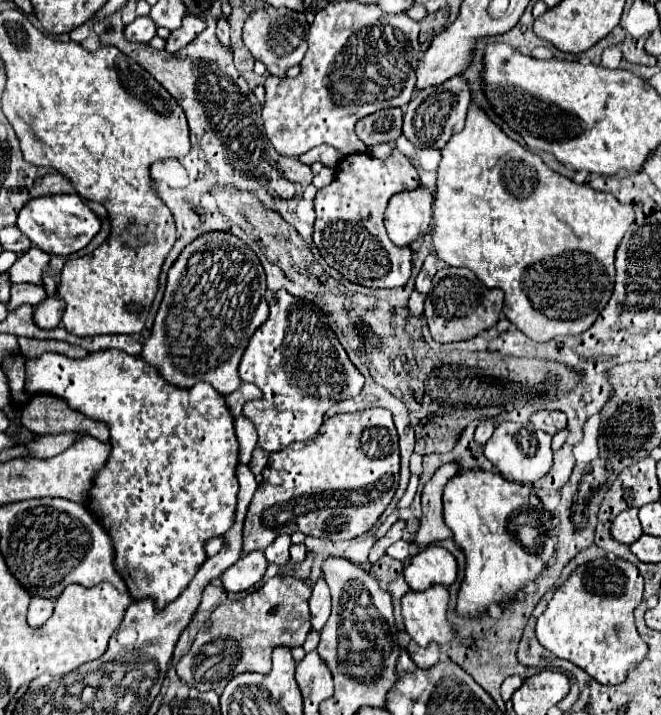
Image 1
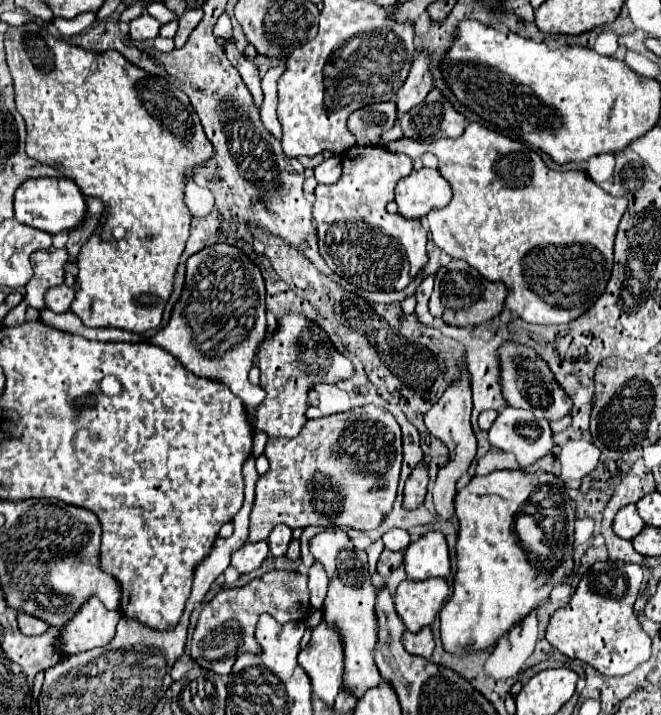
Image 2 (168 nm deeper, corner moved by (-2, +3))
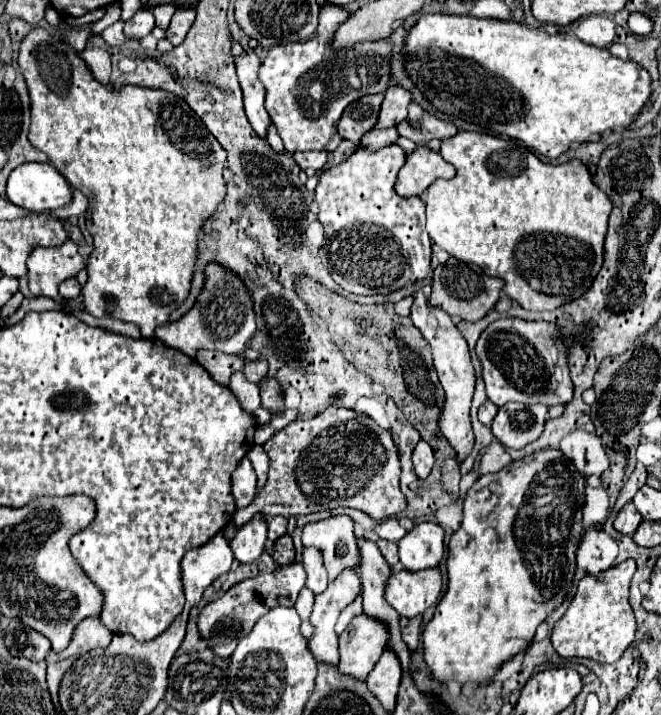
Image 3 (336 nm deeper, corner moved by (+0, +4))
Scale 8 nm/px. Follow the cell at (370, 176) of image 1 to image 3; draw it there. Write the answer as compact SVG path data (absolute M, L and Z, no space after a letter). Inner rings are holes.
M389 145L389 147L383 147L383 149L379 149L379 151L369 151L369 149L357 147L355 153L353 153L347 161L339 163L339 165L331 167L327 173L323 173L321 179L319 179L319 183L317 183L317 187L315 187L315 203L319 205L317 219L319 219L319 223L321 223L323 229L325 229L323 249L325 249L327 259L329 259L329 273L331 273L333 281L335 281L337 285L341 285L341 287L343 287L345 291L349 291L349 293L357 293L357 295L389 295L389 293L393 293L393 291L397 291L397 289L401 289L401 287L405 287L405 285L409 285L409 283L415 283L415 281L419 281L419 279L425 279L425 277L429 275L431 241L429 241L429 235L427 235L427 231L425 231L425 205L419 205L419 199L417 199L417 197L411 197L411 199L413 199L413 205L411 205L411 203L409 203L411 199L403 199L403 197L399 197L399 195L393 191L397 173L399 173L399 169L405 165L405 159L407 159L407 155L405 155L405 151L403 151L399 145Z

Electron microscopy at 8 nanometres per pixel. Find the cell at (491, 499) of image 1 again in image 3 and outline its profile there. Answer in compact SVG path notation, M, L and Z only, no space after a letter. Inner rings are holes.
M539 451L531 457L525 457L521 461L513 461L507 467L503 467L499 473L495 475L481 475L473 487L467 491L465 499L463 499L463 521L461 527L453 533L451 541L449 541L449 555L447 555L447 573L449 573L449 581L447 581L447 591L443 595L443 599L439 601L433 619L427 623L425 631L423 631L423 645L425 645L425 661L431 667L431 673L439 679L439 681L459 681L459 683L487 683L493 673L497 671L497 667L501 667L507 659L511 659L513 655L517 655L521 649L525 649L533 637L535 637L535 629L545 621L545 617L565 599L565 591L573 581L573 573L575 573L575 553L577 553L577 545L581 541L581 509L583 509L583 489L585 489L585 479L577 473L577 469L573 467L571 461L567 461L561 451Z

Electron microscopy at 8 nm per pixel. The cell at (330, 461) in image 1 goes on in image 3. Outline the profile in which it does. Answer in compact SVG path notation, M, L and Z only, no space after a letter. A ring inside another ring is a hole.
M331 407L311 419L295 419L283 431L275 433L263 445L263 449L271 459L269 477L267 483L259 489L255 501L247 509L235 511L233 523L237 529L249 523L255 515L263 515L265 519L281 515L289 519L289 517L309 515L315 511L327 511L335 507L353 507L367 513L375 521L383 521L405 509L405 497L399 491L401 469L399 469L397 445L391 437L391 431L379 427L375 421L371 421L361 413L355 413L351 409Z

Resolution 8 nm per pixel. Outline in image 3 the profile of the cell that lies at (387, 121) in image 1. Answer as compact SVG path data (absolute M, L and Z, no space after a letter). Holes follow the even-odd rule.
M379 93L379 95L361 97L359 101L351 103L343 111L343 117L339 119L339 125L337 125L339 135L343 139L349 139L355 145L359 145L361 139L363 139L363 135L377 125L381 101L383 101L383 95Z

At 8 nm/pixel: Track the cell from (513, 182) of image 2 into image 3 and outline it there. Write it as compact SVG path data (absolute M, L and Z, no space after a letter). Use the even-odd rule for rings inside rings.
M459 131L455 137L443 139L439 153L457 171L457 175L449 181L445 181L445 179L435 181L429 187L429 193L423 195L423 203L427 207L427 233L441 249L445 249L449 255L457 257L459 261L479 265L489 277L503 279L505 281L505 289L503 289L505 295L513 303L521 305L527 311L553 311L553 309L559 309L565 303L571 303L571 301L575 301L575 299L579 299L581 295L587 293L587 289L595 281L599 269L603 267L603 243L605 243L607 223L609 223L609 215L613 211L613 203L603 191L597 189L591 173L587 171L587 167L579 159L567 161L563 165L545 165L527 147L523 147L515 141L505 141L505 139L499 139L499 137L493 137L493 135L487 135L487 133L477 133L477 131Z

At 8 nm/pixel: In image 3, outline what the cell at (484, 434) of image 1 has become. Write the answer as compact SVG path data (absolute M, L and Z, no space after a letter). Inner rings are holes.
M485 401L481 407L479 407L479 421L483 423L483 425L491 425L491 421L493 421L493 417L497 415L497 407L491 403L491 401Z

